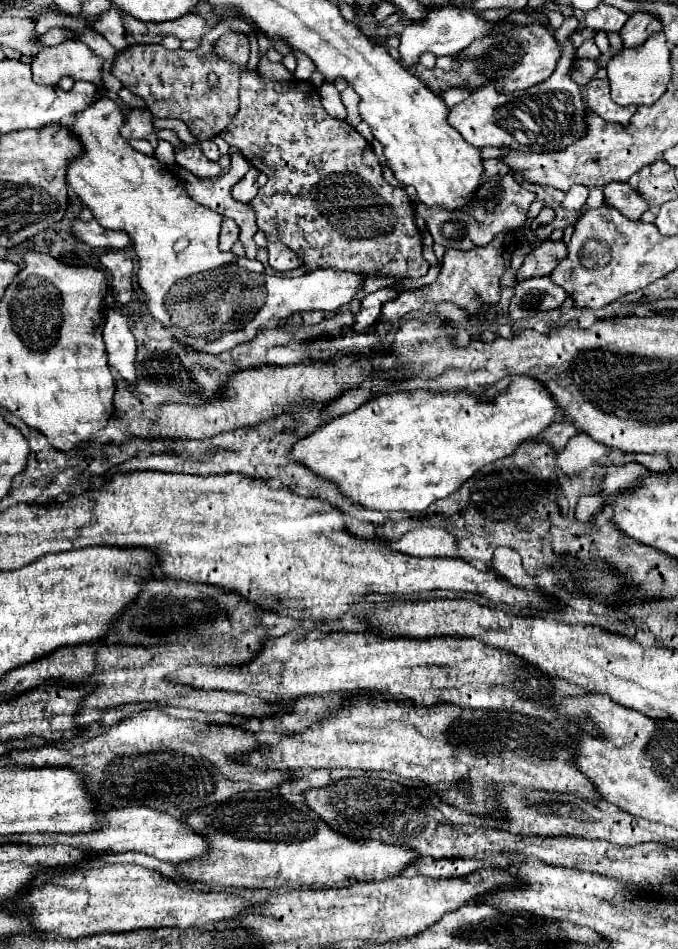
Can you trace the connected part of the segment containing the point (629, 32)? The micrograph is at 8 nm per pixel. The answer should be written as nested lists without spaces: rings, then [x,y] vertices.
[[[634,14],[628,18],[626,26],[620,30],[620,36],[622,36],[624,48],[638,48],[654,32],[662,32],[662,30],[660,30],[660,22],[656,22],[652,14]]]

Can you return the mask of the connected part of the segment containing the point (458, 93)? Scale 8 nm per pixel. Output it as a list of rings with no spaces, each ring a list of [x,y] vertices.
[[[460,88],[460,90],[446,90],[446,92],[440,94],[440,98],[444,100],[446,106],[454,106],[456,102],[460,102],[460,98],[466,98],[466,94],[468,94],[468,90],[464,90],[464,88]]]

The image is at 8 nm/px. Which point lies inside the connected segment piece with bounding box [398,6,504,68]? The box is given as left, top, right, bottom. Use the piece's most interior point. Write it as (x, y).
(447, 30)

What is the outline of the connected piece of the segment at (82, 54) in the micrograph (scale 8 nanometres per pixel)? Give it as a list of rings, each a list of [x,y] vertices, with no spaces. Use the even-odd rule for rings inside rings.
[[[72,40],[58,46],[42,48],[40,54],[32,60],[32,74],[36,84],[48,86],[56,86],[64,76],[100,84],[102,64],[104,60],[96,56],[84,42]]]

